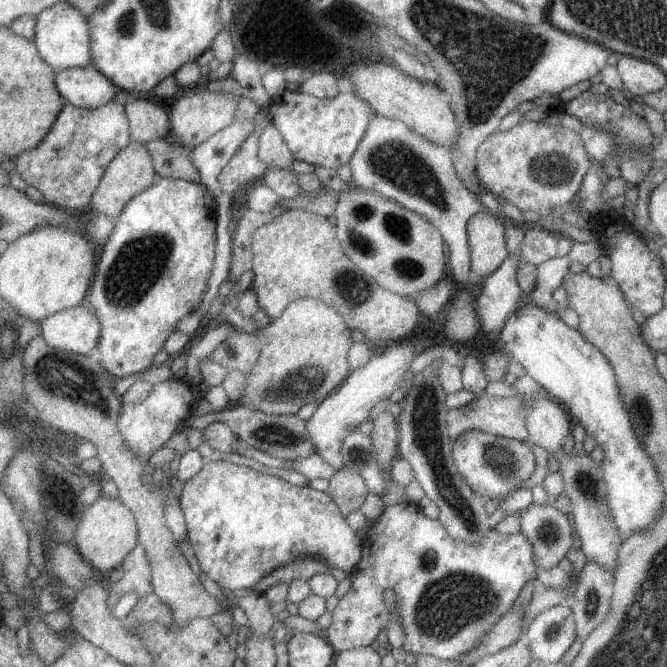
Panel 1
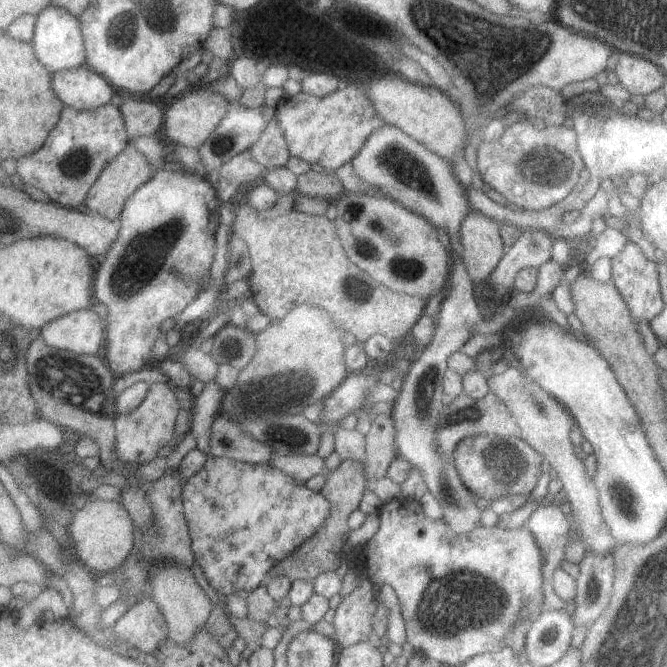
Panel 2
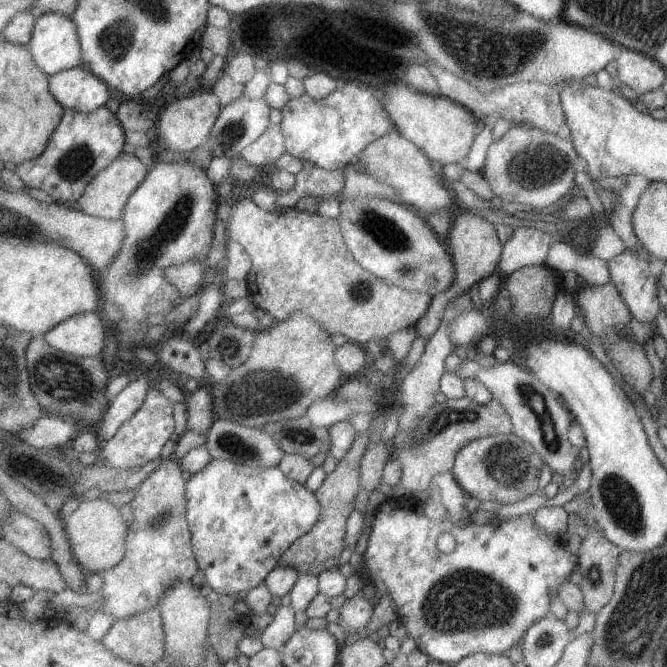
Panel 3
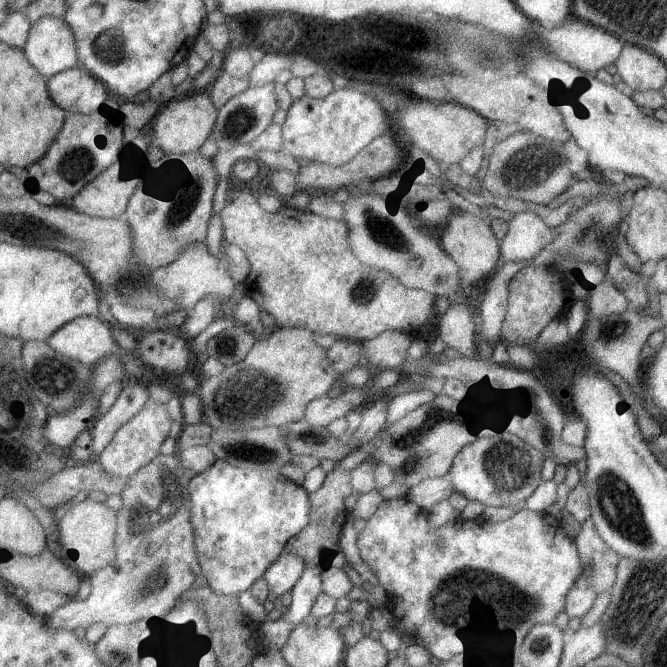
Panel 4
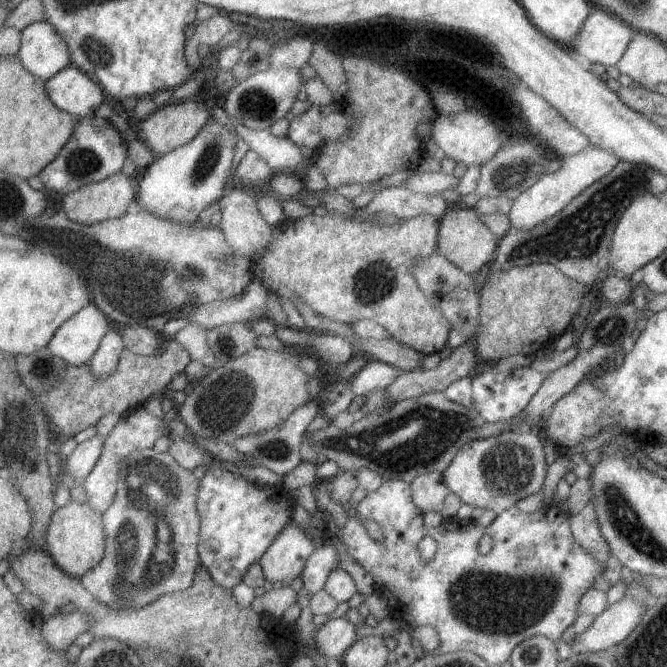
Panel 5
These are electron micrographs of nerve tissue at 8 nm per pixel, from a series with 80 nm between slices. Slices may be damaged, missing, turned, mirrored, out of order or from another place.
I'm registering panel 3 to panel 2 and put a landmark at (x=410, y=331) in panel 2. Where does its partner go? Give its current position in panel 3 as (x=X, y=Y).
(x=410, y=331)

